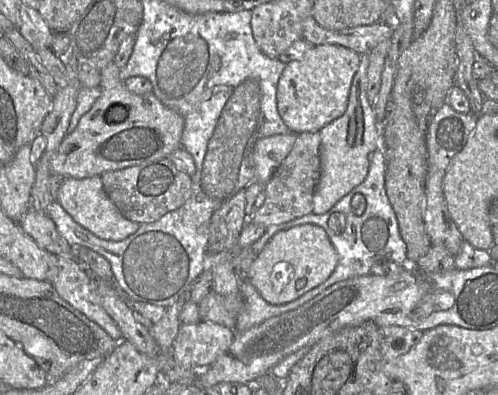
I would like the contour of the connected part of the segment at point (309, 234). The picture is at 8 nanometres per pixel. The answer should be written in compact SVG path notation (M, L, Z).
M301 224L275 233L257 254L247 274L247 280L270 304L291 302L319 284L335 270L338 254L326 231L315 224Z

